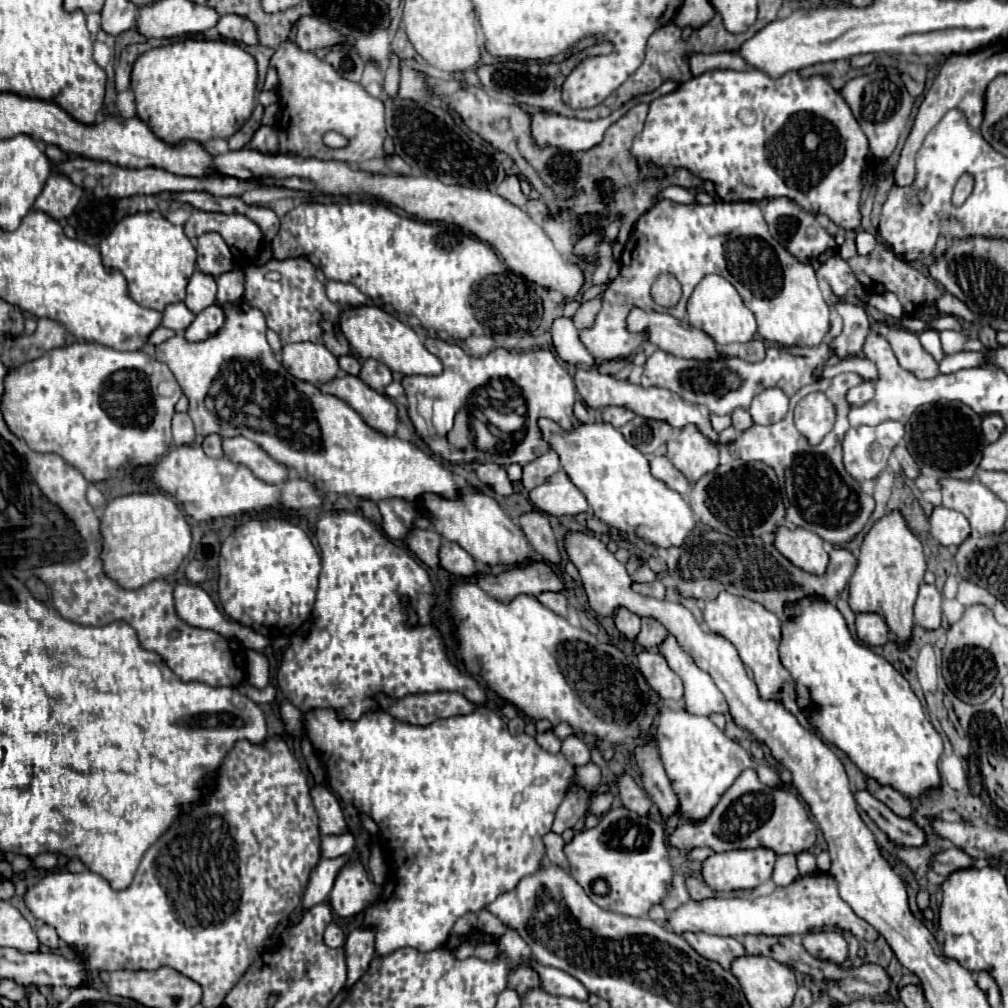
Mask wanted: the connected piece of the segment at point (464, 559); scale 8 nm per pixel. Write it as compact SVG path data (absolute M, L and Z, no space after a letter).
M442 541L442 547L438 551L438 559L440 559L440 565L446 571L450 571L452 575L458 575L458 577L472 577L472 575L476 575L474 559L458 543Z

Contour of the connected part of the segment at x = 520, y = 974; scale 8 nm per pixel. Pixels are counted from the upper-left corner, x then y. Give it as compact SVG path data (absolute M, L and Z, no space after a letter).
M526 963L520 965L518 969L514 969L508 979L510 979L510 981L508 981L508 987L514 989L514 991L518 991L520 995L524 995L524 993L526 993L528 989L532 989L532 987L540 987L538 975L536 975Z

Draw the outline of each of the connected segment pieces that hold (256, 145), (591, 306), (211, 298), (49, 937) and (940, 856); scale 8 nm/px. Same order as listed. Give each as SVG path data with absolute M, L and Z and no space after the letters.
M262 125L254 137L250 139L248 143L250 149L254 151L262 151L262 153L270 153L270 155L276 155L280 153L280 147L278 147L278 133L274 127L268 127L268 125Z
M594 297L594 299L590 299L590 301L584 301L584 303L580 305L580 309L576 311L576 315L572 317L574 325L576 325L578 329L588 329L588 327L592 327L592 325L594 325L594 319L596 319L596 315L598 315L598 311L600 311L600 307L602 307L602 297Z
M194 271L188 283L188 297L186 297L186 307L194 313L204 311L206 307L216 303L216 279L212 275L206 275L202 271Z
M44 925L36 933L38 933L38 939L40 939L42 945L46 945L48 949L58 949L58 935L56 935L56 931L52 927Z
M958 847L942 849L940 853L932 855L932 859L930 859L930 867L942 877L948 877L952 871L966 869L966 867L972 867L972 865L974 865L974 861Z

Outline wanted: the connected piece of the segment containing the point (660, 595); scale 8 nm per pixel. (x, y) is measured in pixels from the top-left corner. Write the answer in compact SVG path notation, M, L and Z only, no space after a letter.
M652 581L652 583L632 583L634 591L638 591L640 595L648 595L654 599L664 599L664 585L662 581Z

